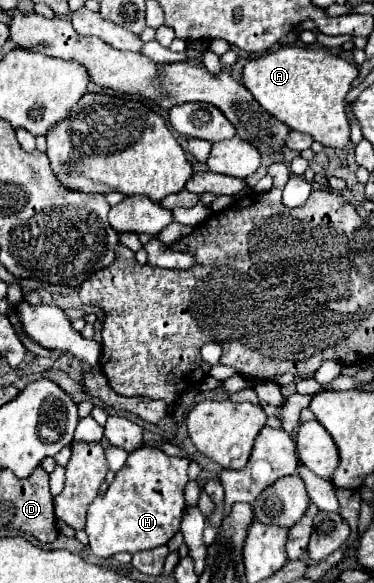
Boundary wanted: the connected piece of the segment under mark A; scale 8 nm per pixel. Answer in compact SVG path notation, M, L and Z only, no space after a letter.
M280 48L276 52L270 52L266 56L260 56L256 60L250 60L244 66L244 76L242 82L244 86L252 92L252 96L256 98L256 102L260 102L260 106L270 112L276 120L284 122L290 130L298 130L304 134L310 134L316 142L320 142L322 146L330 146L330 148L346 148L346 144L350 142L350 126L344 114L344 98L352 86L352 80L358 76L358 68L346 60L342 60L340 56L330 54L328 48Z

